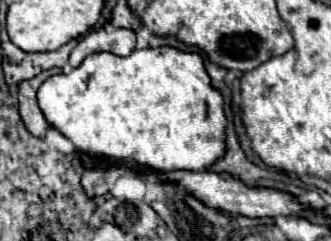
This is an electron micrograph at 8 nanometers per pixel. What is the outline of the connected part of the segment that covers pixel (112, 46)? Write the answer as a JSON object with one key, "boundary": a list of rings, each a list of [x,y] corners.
{"boundary":[[[102,27],[96,31],[90,31],[84,35],[78,45],[70,53],[70,65],[78,67],[86,55],[108,51],[114,55],[130,55],[136,47],[136,33],[130,29],[114,29],[114,27]]]}

